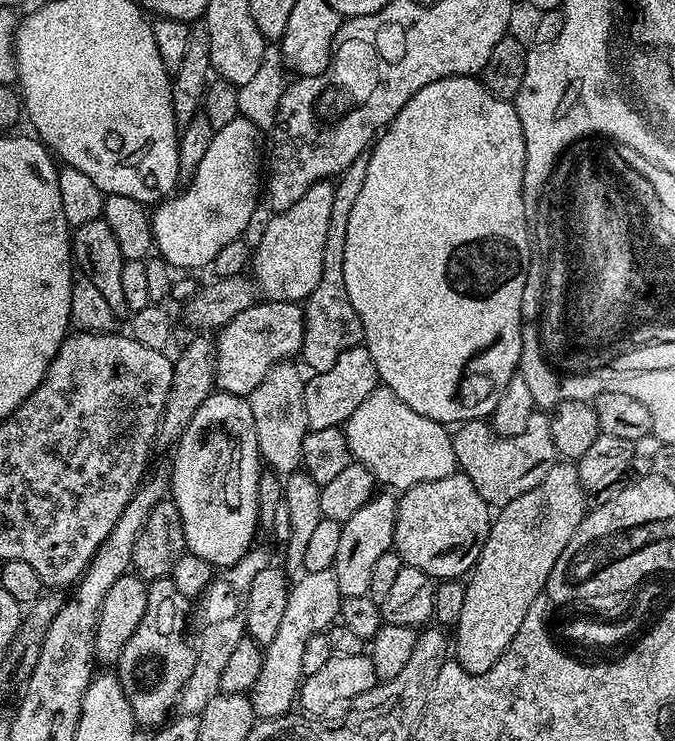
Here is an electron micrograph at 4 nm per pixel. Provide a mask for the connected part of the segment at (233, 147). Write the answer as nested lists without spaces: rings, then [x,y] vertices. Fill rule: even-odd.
[[[236,116],[229,125],[217,129],[205,157],[199,162],[198,170],[187,183],[187,188],[180,196],[173,195],[161,201],[153,211],[152,238],[164,236],[164,248],[159,252],[161,259],[176,269],[209,267],[214,257],[223,246],[240,237],[248,226],[250,216],[258,205],[258,178],[262,176],[262,152],[258,150],[260,130],[250,119]]]

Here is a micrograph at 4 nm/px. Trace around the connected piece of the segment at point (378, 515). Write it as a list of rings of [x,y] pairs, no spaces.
[[[373,495],[362,510],[342,523],[342,538],[338,541],[338,558],[332,564],[332,572],[338,578],[338,590],[341,597],[367,596],[370,590],[370,578],[374,565],[382,554],[393,551],[396,538],[397,497]]]

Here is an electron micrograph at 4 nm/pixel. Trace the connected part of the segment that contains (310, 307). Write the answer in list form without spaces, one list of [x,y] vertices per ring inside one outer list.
[[[369,153],[359,155],[335,181],[333,209],[330,210],[330,230],[326,234],[326,258],[322,262],[322,278],[314,294],[310,294],[302,304],[304,337],[299,355],[304,356],[305,362],[312,367],[313,373],[330,370],[330,366],[338,362],[341,354],[346,354],[346,350],[351,348],[361,347],[364,339],[362,322],[354,306],[350,306],[350,298],[346,294],[346,278],[342,274],[342,262],[346,250],[346,222],[349,221],[350,211],[354,208],[354,202],[357,201],[358,190],[362,190],[362,185],[366,180],[369,158]]]

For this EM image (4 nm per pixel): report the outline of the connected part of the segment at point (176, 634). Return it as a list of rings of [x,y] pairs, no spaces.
[[[171,575],[148,584],[146,614],[142,614],[138,630],[130,634],[120,659],[114,665],[115,675],[120,677],[120,684],[128,695],[137,725],[163,725],[173,715],[180,691],[190,678],[190,670],[194,670],[196,648],[184,633],[188,628],[188,606],[190,600],[179,593]]]

